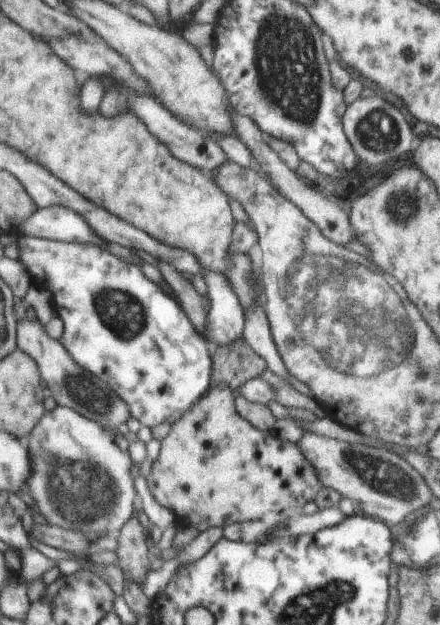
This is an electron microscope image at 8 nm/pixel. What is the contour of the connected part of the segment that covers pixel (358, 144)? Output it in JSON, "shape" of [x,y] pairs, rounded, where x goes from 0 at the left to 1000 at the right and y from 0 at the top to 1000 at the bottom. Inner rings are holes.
{"shape":[[[857,152],[832,157],[811,155],[811,160],[798,163],[784,176],[780,194],[782,211],[811,253],[818,253],[823,266],[861,269],[870,259],[905,253],[911,246],[925,246],[939,237],[943,221],[934,218],[934,206],[907,174]]]}

